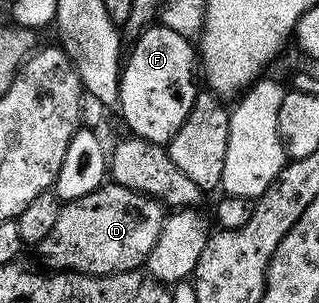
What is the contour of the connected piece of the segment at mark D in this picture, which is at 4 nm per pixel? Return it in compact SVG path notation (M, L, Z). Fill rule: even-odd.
M105 182L82 198L61 203L50 234L38 245L45 269L53 272L81 272L87 276L109 276L135 272L147 261L158 234L162 234L165 205L155 196Z

